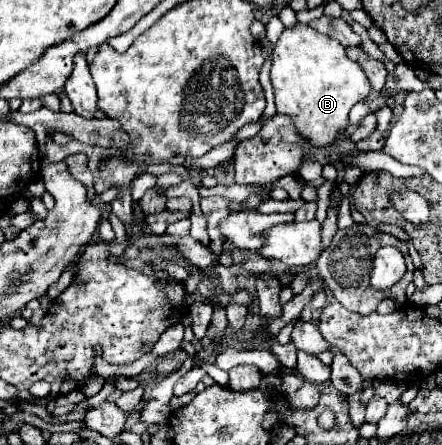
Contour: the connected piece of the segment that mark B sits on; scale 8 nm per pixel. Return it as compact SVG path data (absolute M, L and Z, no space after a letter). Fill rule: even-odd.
M295 23L295 27L285 27L285 31L281 33L279 41L275 43L273 49L273 65L271 65L271 83L275 89L275 105L277 105L277 113L283 115L293 115L295 117L295 127L299 129L301 135L305 135L311 145L315 147L323 147L335 141L335 133L343 127L347 127L347 115L351 111L351 107L357 101L367 99L371 85L367 81L367 75L363 73L361 65L357 61L351 61L343 49L343 45L339 45L339 41L335 41L333 37L325 37L321 33L317 33L315 29L311 29L305 23Z

